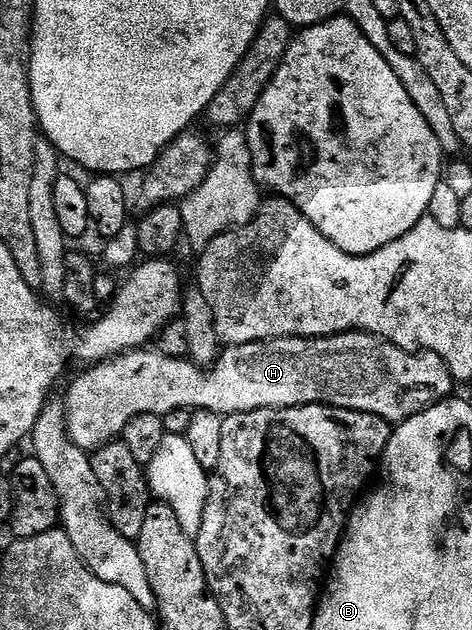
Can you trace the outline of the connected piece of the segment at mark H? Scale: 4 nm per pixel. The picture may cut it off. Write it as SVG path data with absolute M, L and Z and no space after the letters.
M350 330L346 334L331 334L328 338L271 338L268 342L251 342L241 346L229 346L207 369L197 366L195 362L188 358L167 358L165 354L159 353L152 348L130 350L127 354L119 354L116 358L108 358L105 362L95 363L91 368L84 368L84 371L69 384L68 395L63 395L62 401L66 412L66 424L70 432L70 440L74 444L78 444L78 448L91 452L108 442L117 441L123 435L126 424L130 424L130 420L134 416L142 416L143 414L159 414L163 416L174 412L174 408L186 408L190 411L209 410L215 414L227 416L241 414L242 412L254 412L255 410L290 408L291 406L337 406L347 410L361 410L367 414L378 416L390 424L399 424L406 421L407 418L418 416L424 410L438 405L439 402L451 399L454 394L452 386L454 387L452 373L446 368L444 361L436 354L427 352L419 354L411 350L403 350L393 342L387 342L379 334L365 334L363 330Z

